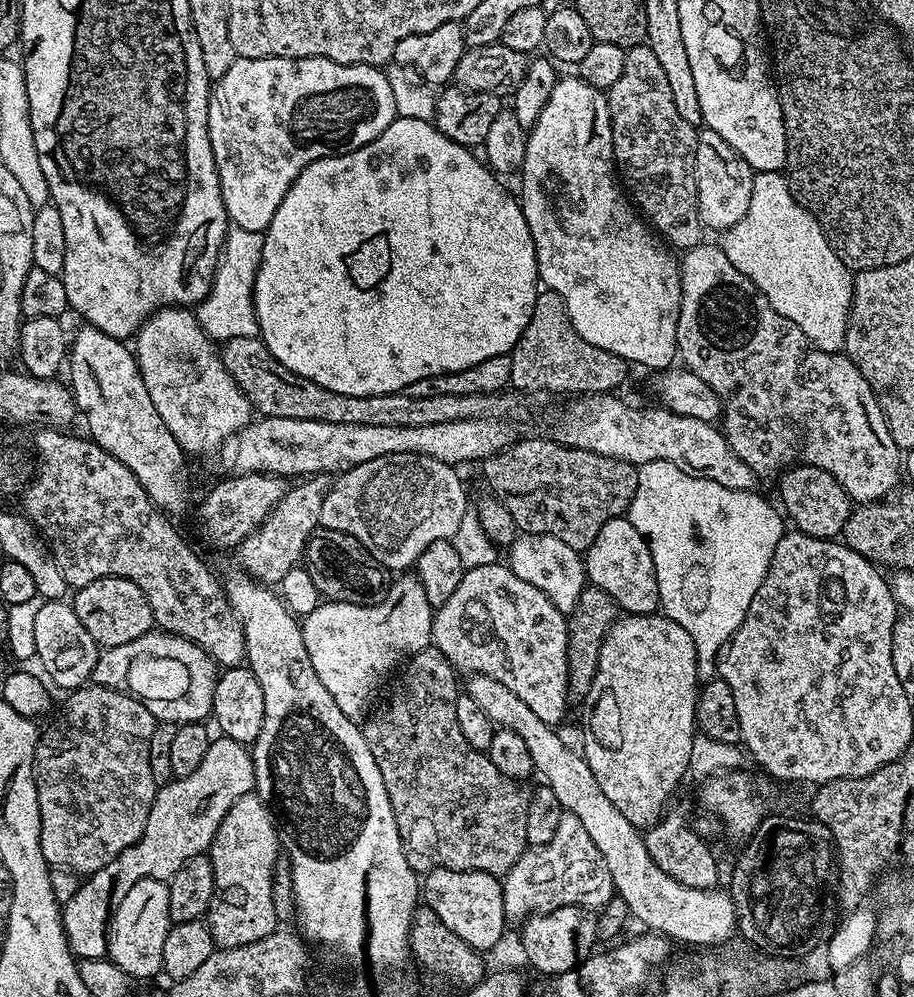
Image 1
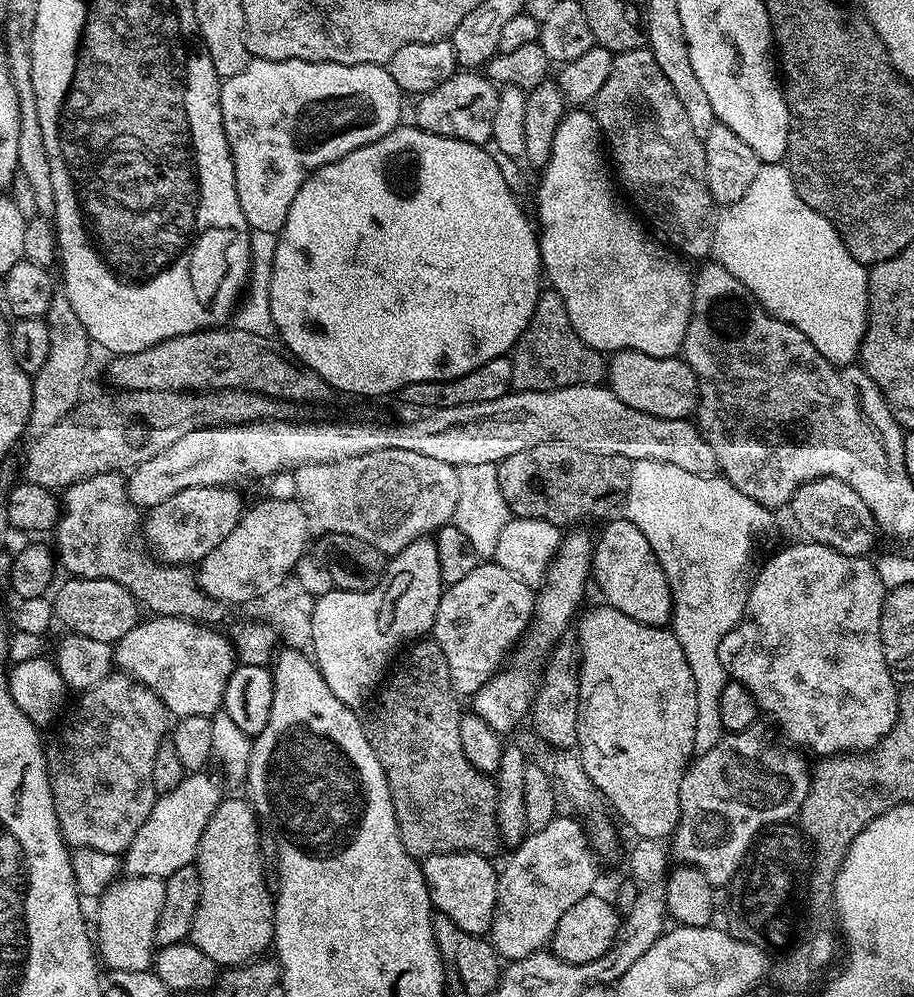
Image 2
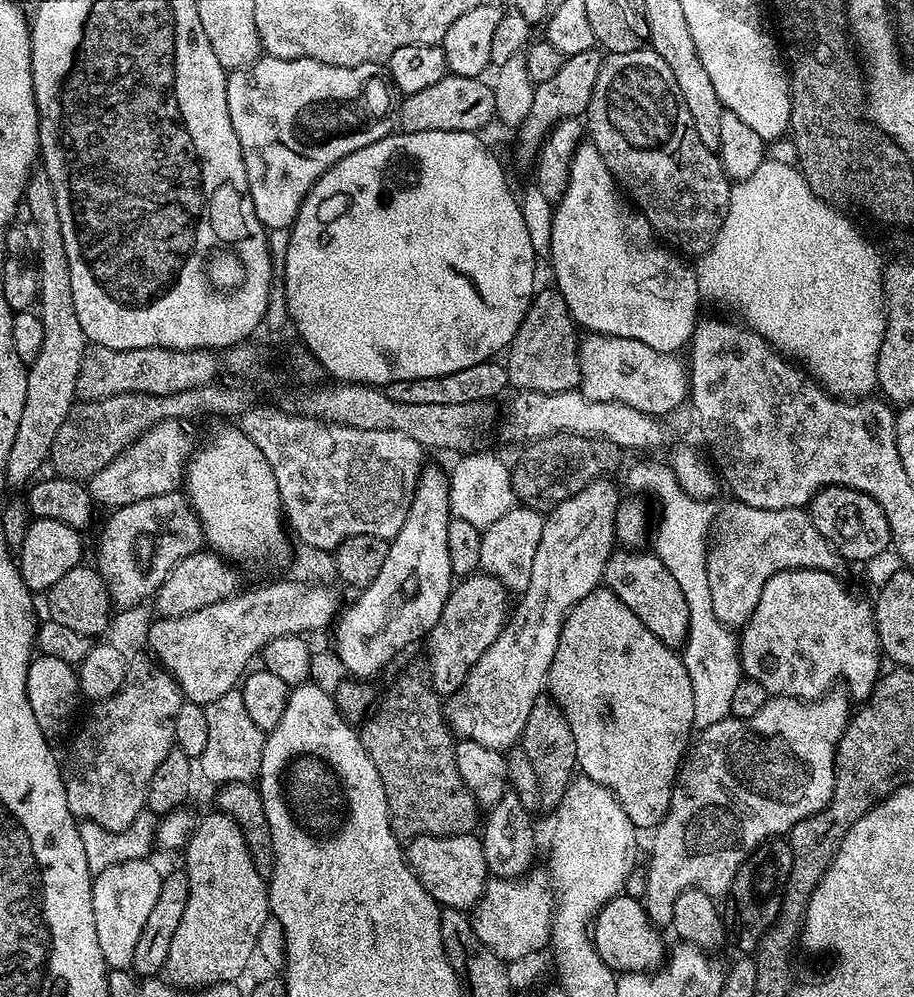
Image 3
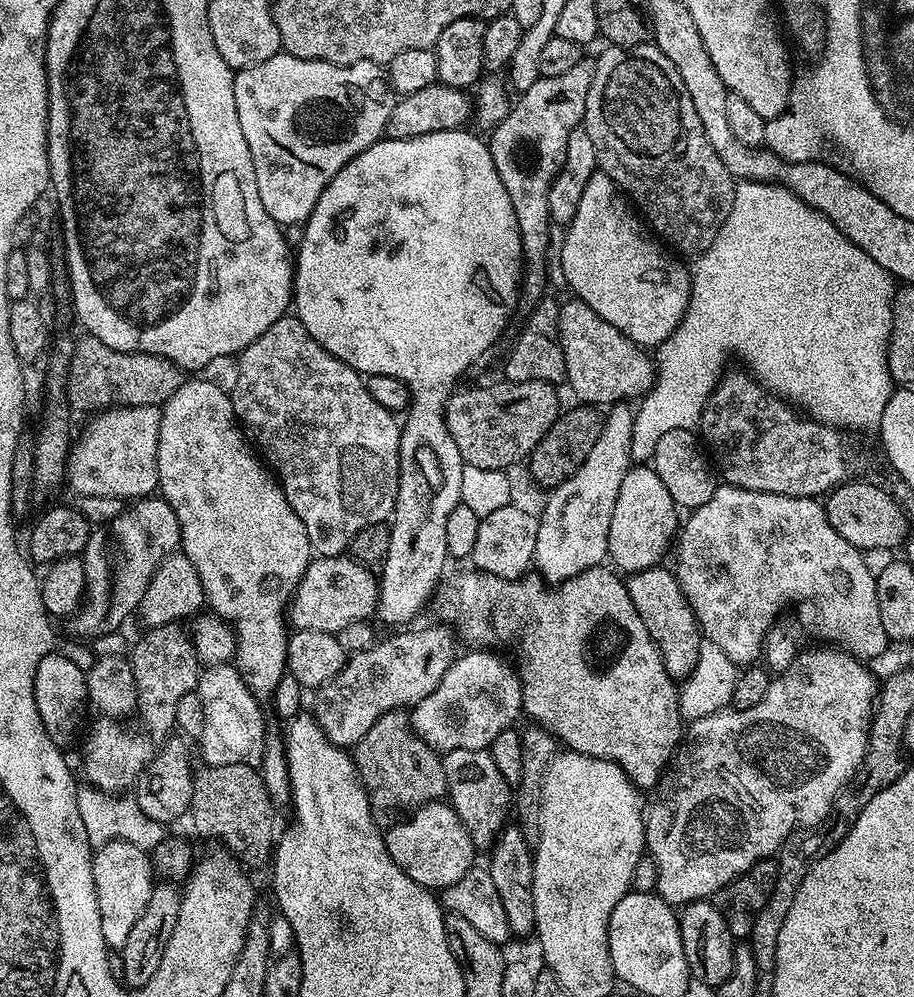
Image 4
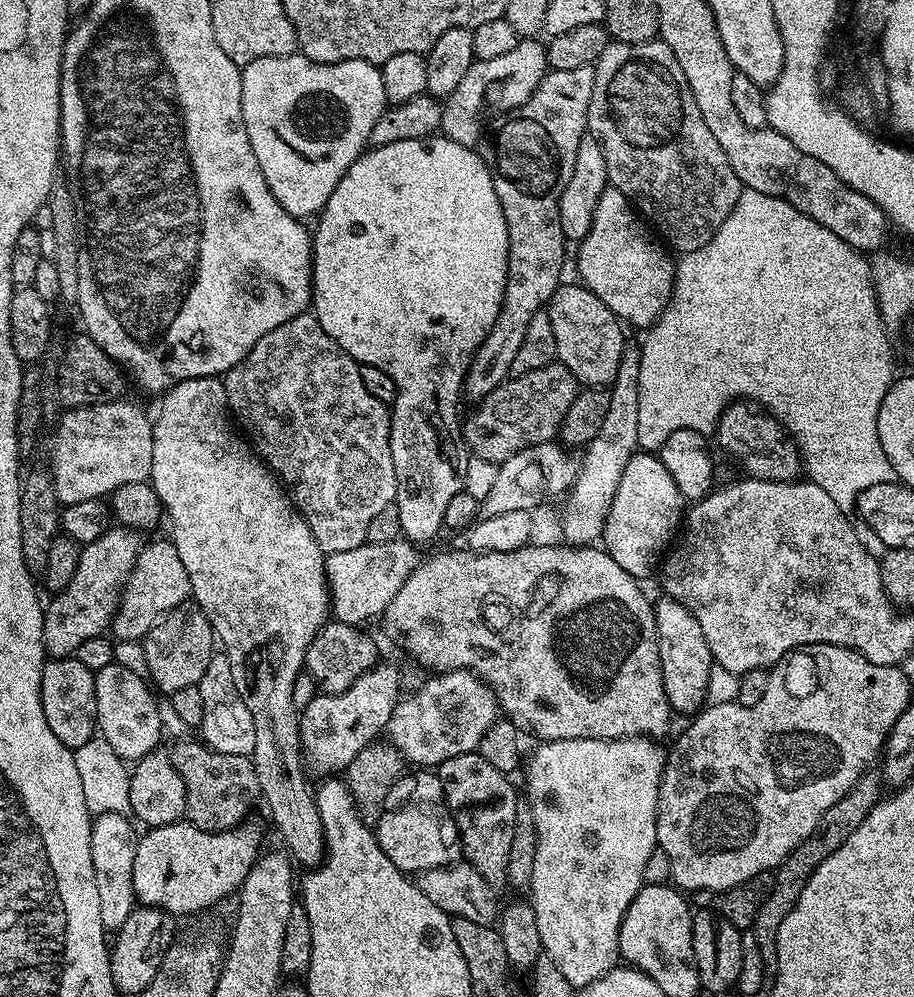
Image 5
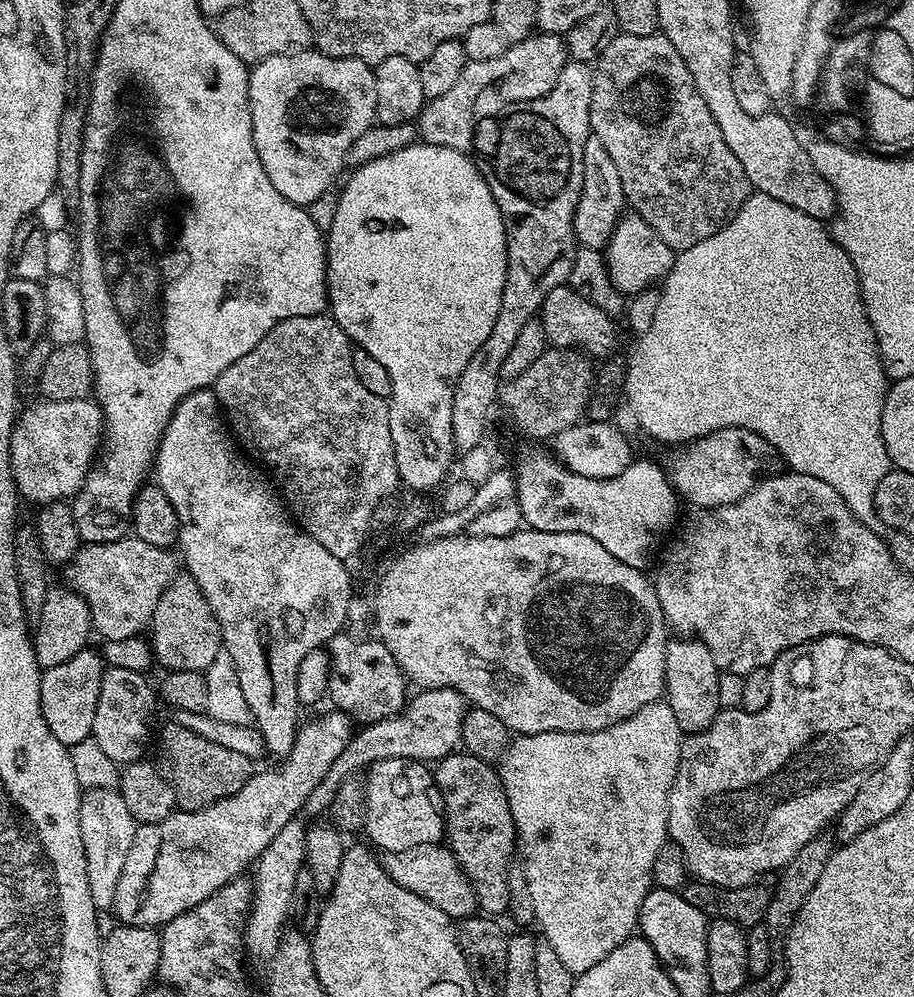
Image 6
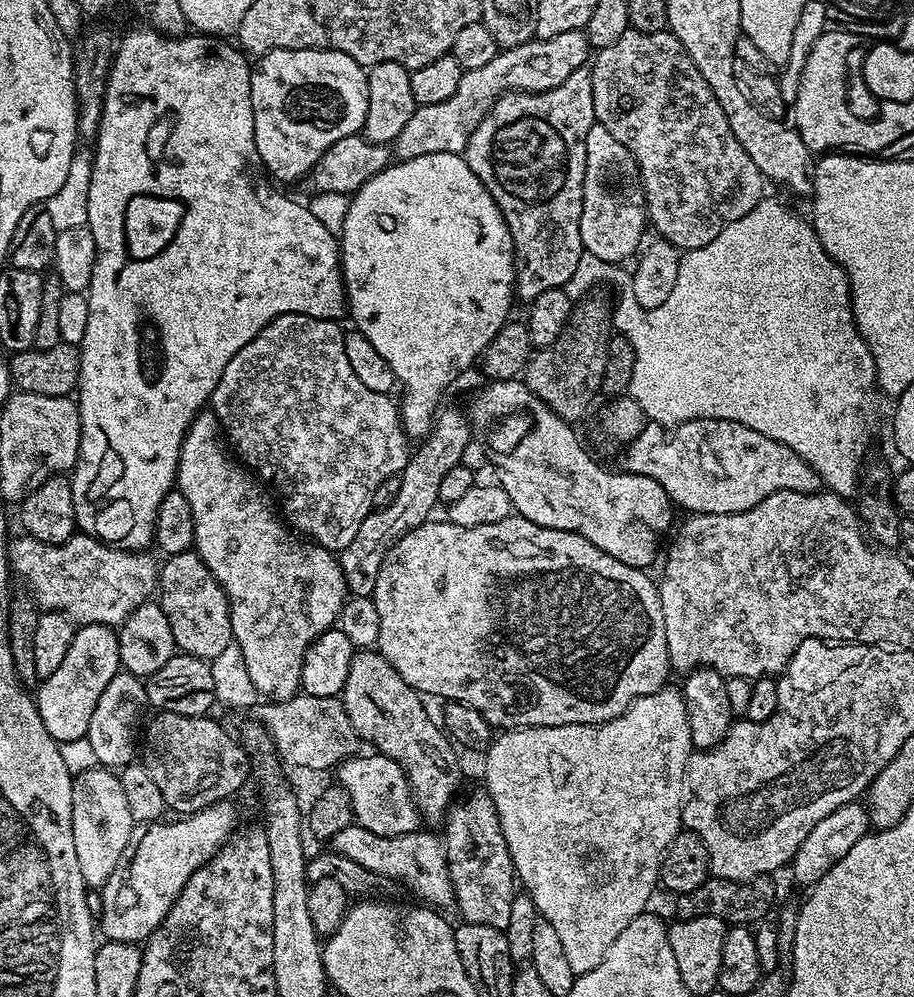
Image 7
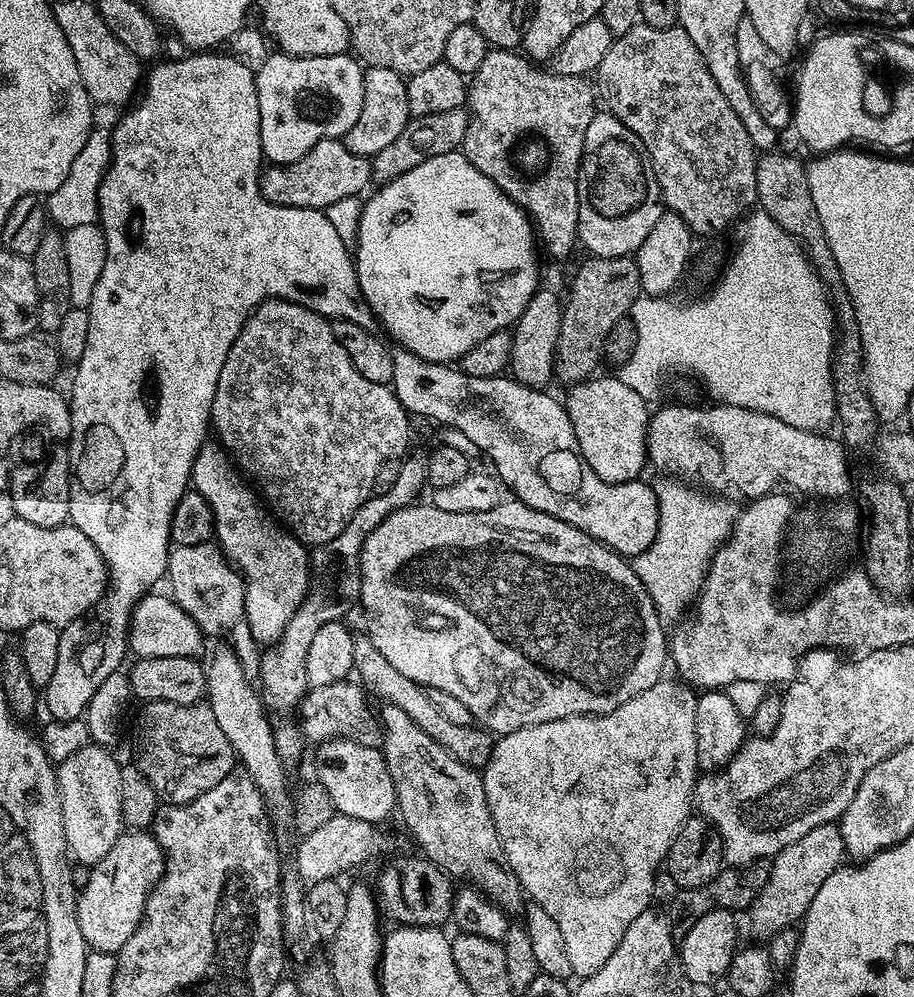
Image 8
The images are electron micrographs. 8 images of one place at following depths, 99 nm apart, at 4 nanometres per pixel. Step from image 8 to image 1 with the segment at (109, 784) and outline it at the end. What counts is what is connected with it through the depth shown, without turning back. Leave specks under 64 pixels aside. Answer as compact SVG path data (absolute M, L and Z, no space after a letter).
M146 878L134 882L126 898L118 902L116 913L108 934L107 959L117 964L133 981L148 980L160 976L162 972L162 948L165 945L169 928L173 926L170 918L170 894L163 880Z

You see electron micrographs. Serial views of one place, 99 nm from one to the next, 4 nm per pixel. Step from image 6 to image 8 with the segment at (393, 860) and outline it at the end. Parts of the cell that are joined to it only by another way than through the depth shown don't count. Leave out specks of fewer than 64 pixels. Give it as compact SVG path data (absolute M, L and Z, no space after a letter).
M339 814L332 816L330 822L318 826L318 830L314 830L299 842L301 844L296 848L294 871L308 886L340 878L336 876L366 863L371 856L376 856L388 848L388 840L380 833L377 825L362 822L362 818L350 818Z

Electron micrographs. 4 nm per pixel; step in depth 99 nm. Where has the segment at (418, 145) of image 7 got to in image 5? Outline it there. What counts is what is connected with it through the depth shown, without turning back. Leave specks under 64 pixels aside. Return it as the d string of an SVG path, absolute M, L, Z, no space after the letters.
M524 38L514 46L514 50L510 50L510 54L501 54L499 58L489 60L476 59L470 70L466 70L466 75L454 94L443 101L440 132L462 146L476 148L488 120L494 119L500 108L515 110L523 106L550 71L548 49L540 42L536 38Z

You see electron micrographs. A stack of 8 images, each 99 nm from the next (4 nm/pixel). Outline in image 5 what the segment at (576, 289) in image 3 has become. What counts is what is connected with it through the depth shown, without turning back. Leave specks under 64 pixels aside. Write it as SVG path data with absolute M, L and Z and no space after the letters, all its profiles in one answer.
M605 188L602 198L598 198L590 230L579 241L578 248L580 253L575 253L574 259L584 287L602 298L625 325L633 324L641 330L651 328L672 297L676 264L668 257L669 249L630 207L622 190Z

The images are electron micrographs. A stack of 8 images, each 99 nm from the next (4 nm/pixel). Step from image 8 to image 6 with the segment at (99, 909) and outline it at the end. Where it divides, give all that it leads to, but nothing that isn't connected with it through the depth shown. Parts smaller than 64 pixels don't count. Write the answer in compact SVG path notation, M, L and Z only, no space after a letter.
M327 711L313 720L305 719L297 727L294 746L290 754L283 757L281 764L284 765L281 766L280 772L276 768L270 769L269 772L253 771L242 790L218 802L193 812L177 810L161 824L139 825L134 834L134 842L130 846L130 854L126 854L126 866L122 866L118 894L114 896L112 903L117 916L115 919L130 926L159 929L178 918L178 914L210 898L231 880L243 877L255 865L262 850L266 850L266 846L274 842L278 830L282 830L282 826L286 826L286 822L290 822L303 809L306 798L310 798L310 790L314 790L314 786L322 782L326 770L330 770L330 762L334 762L334 758L338 758L338 754L342 754L342 750L348 744L354 731L353 718L347 712Z

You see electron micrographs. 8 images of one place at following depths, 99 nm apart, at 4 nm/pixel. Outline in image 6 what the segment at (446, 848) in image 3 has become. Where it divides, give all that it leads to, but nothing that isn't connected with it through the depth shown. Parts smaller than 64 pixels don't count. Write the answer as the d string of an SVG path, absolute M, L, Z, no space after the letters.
M386 758L371 765L364 780L364 797L368 816L364 819L363 831L368 832L369 838L380 847L381 853L401 852L414 846L438 844L445 839L444 799L436 785L433 769L427 763L406 758Z

